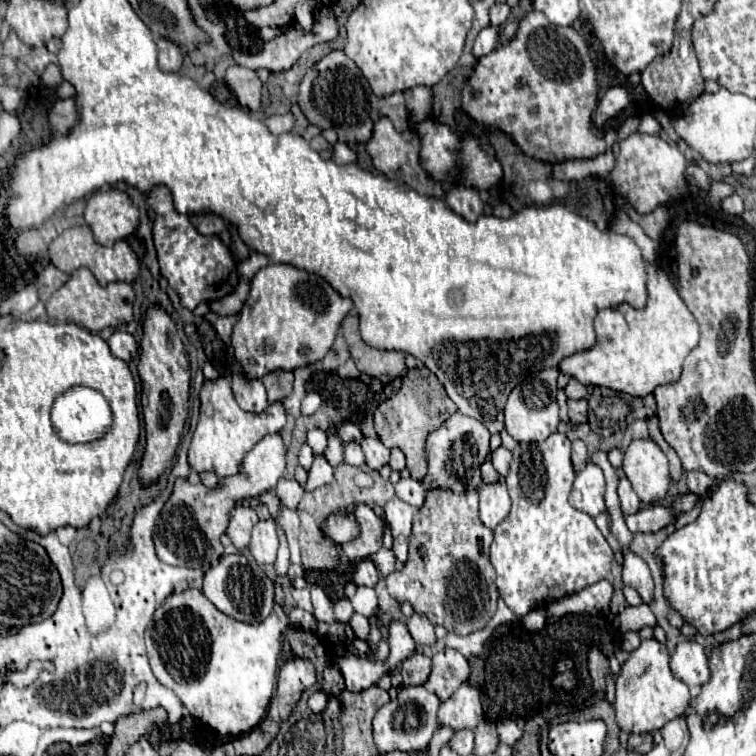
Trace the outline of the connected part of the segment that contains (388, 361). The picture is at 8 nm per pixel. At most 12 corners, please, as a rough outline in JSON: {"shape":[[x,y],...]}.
{"shape":[[359,318],[343,320],[345,342],[363,374],[383,384],[407,374],[405,354],[369,348]]}

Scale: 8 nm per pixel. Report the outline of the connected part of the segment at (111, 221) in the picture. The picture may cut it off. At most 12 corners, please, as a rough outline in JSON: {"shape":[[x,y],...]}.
{"shape":[[115,188],[87,198],[97,244],[135,232],[139,210]]}

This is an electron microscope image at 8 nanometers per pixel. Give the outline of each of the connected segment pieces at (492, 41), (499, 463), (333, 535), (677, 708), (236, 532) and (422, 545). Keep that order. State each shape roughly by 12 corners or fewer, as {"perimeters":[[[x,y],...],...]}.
{"perimeters":[[[483,28],[473,44],[473,56],[493,52],[499,44],[497,30]],[[495,450],[491,454],[493,468],[499,476],[507,476],[511,456],[507,450]],[[349,510],[327,516],[321,530],[333,544],[359,538],[361,526]],[[655,638],[629,654],[615,684],[623,732],[683,716],[687,684]],[[251,508],[231,510],[227,536],[237,550],[245,550],[257,514]],[[429,492],[387,590],[459,636],[497,610],[477,492]]]}

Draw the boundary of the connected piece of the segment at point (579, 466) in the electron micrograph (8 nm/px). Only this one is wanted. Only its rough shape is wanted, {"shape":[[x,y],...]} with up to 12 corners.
{"shape":[[583,440],[573,442],[573,468],[581,472],[589,460]]}

